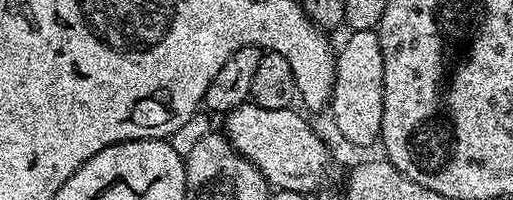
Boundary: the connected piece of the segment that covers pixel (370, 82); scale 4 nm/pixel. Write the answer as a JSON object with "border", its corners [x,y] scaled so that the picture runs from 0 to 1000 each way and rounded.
{"border":[[[682,155],[665,260],[655,265],[653,370],[645,385],[645,475],[637,525],[639,555],[649,555],[649,620],[657,660],[680,720],[698,720],[712,740],[717,720],[733,725],[743,670],[747,610],[747,250],[739,230],[733,155]]]}

